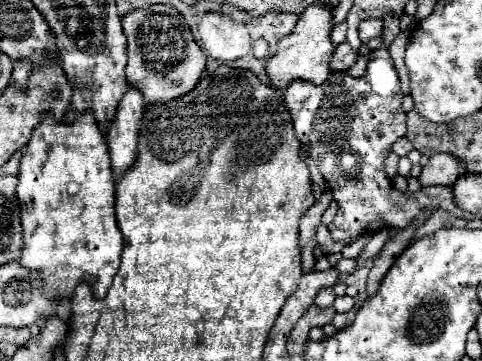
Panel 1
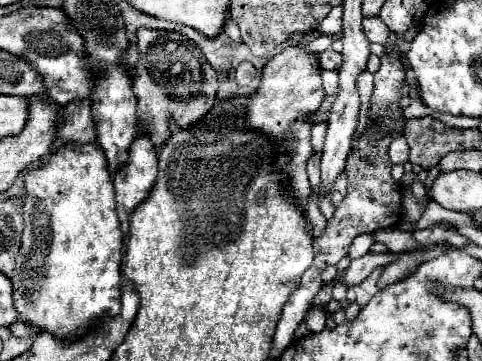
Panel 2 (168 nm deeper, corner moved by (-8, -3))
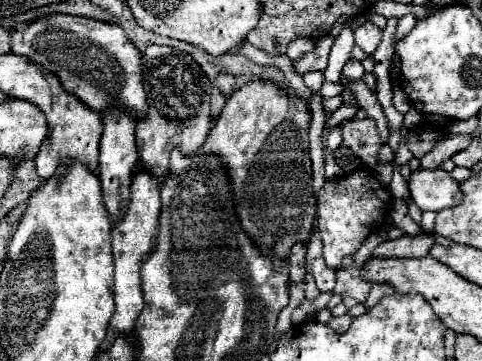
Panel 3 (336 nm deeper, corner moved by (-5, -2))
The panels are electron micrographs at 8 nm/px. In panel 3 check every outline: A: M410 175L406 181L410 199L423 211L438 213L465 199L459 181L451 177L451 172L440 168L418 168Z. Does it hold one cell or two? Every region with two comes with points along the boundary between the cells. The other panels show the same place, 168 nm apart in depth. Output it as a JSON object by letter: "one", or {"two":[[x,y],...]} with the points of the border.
{"A":"one"}

